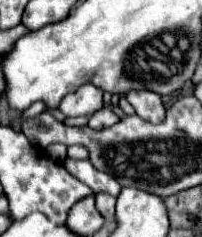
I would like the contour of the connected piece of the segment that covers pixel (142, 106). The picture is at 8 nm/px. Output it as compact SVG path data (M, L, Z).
M140 89L140 91L126 93L126 99L134 107L136 115L140 115L144 121L160 123L164 119L164 103L162 103L160 95Z

